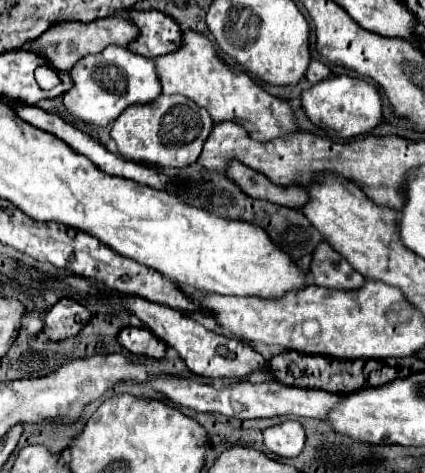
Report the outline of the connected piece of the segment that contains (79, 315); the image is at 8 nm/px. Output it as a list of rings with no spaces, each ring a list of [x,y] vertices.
[[[60,299],[44,315],[42,333],[50,341],[64,341],[78,335],[78,331],[88,323],[90,311],[72,299]]]

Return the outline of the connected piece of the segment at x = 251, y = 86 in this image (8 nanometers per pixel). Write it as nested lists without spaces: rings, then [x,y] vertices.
[[[182,29],[182,43],[178,51],[154,59],[154,65],[164,95],[180,93],[184,97],[190,97],[196,101],[196,105],[204,107],[210,113],[214,123],[234,121],[242,125],[254,141],[270,141],[298,129],[290,105],[260,89],[258,83],[252,81],[246,73],[224,63],[218,57],[212,41],[200,31]]]

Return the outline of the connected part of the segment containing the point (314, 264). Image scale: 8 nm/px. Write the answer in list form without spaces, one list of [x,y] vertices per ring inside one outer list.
[[[326,241],[318,243],[310,261],[312,281],[320,287],[328,289],[358,289],[364,283],[364,275],[360,275],[352,265]]]

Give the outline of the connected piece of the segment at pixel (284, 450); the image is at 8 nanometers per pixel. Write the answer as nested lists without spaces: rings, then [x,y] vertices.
[[[284,421],[264,431],[266,447],[278,457],[298,457],[304,449],[304,429],[298,421]]]

